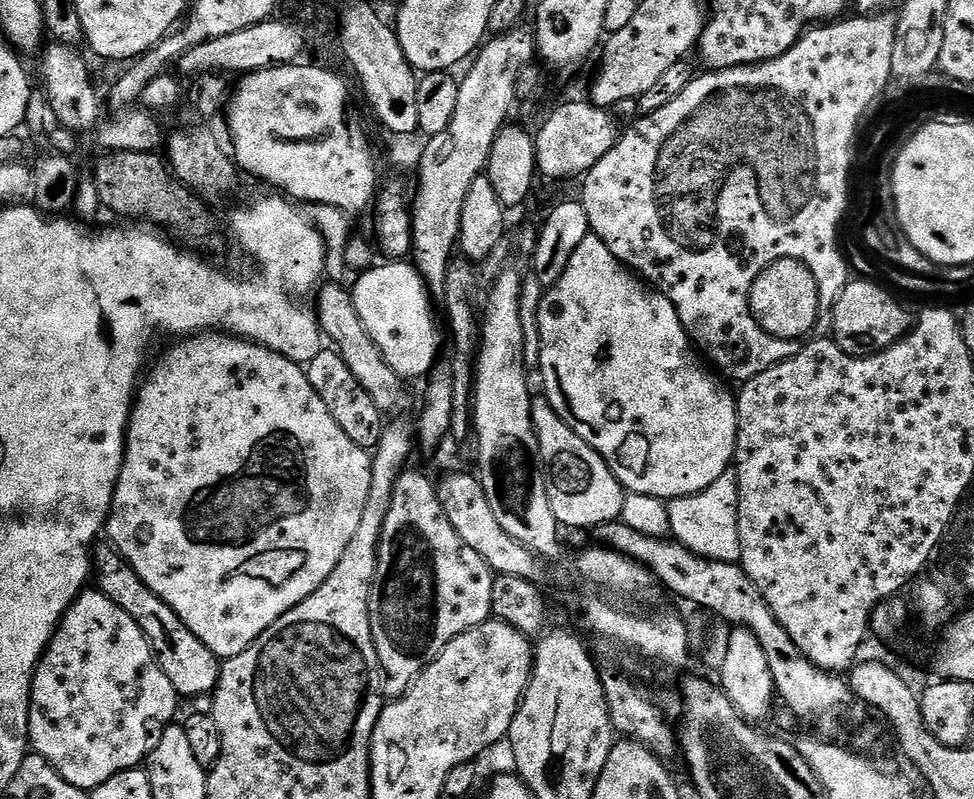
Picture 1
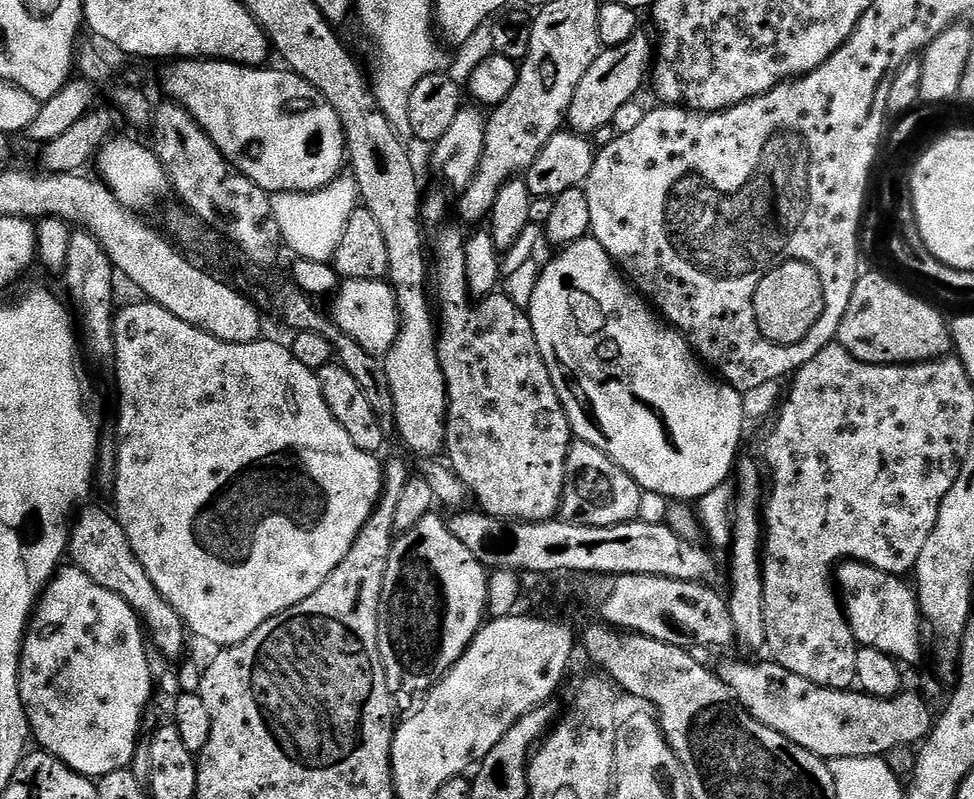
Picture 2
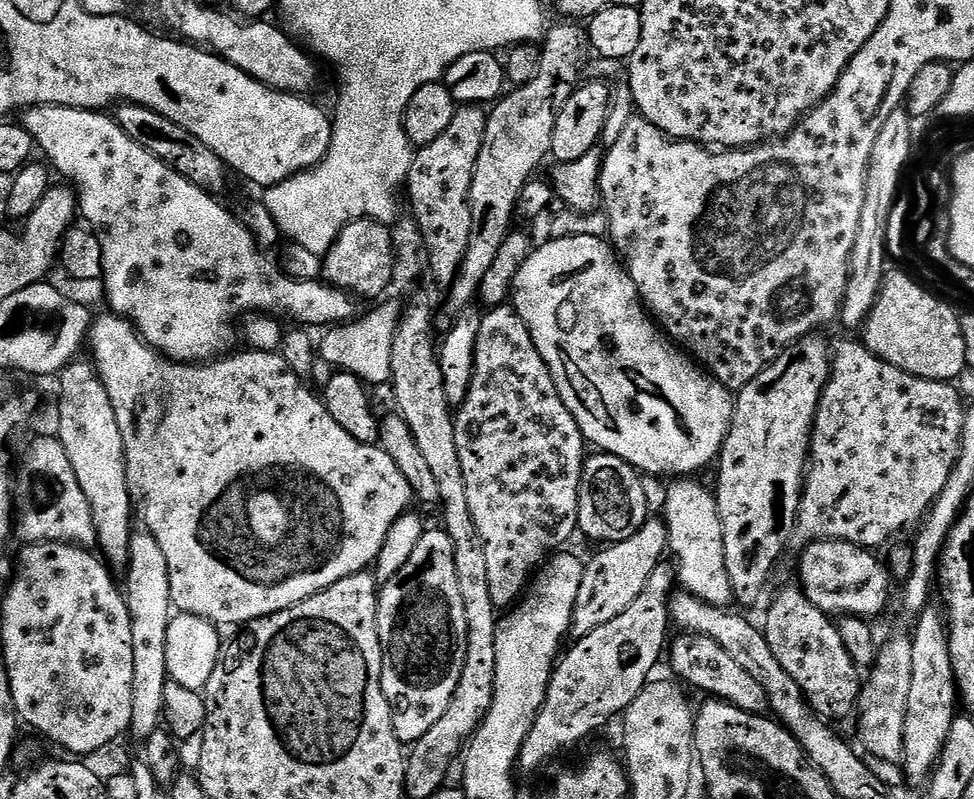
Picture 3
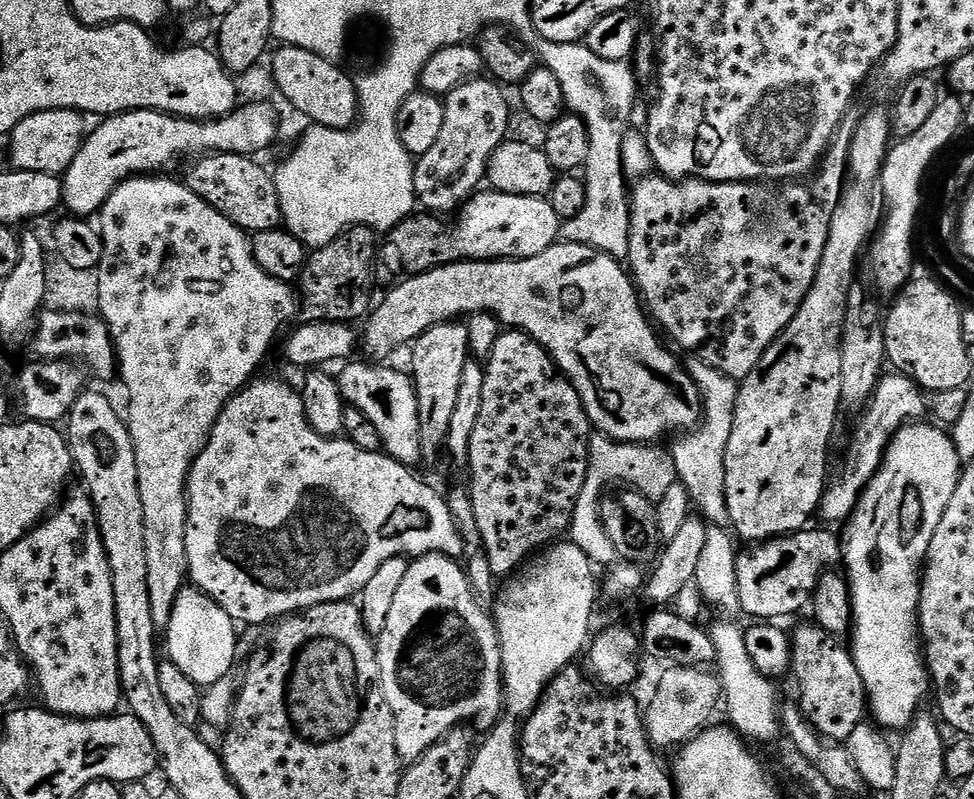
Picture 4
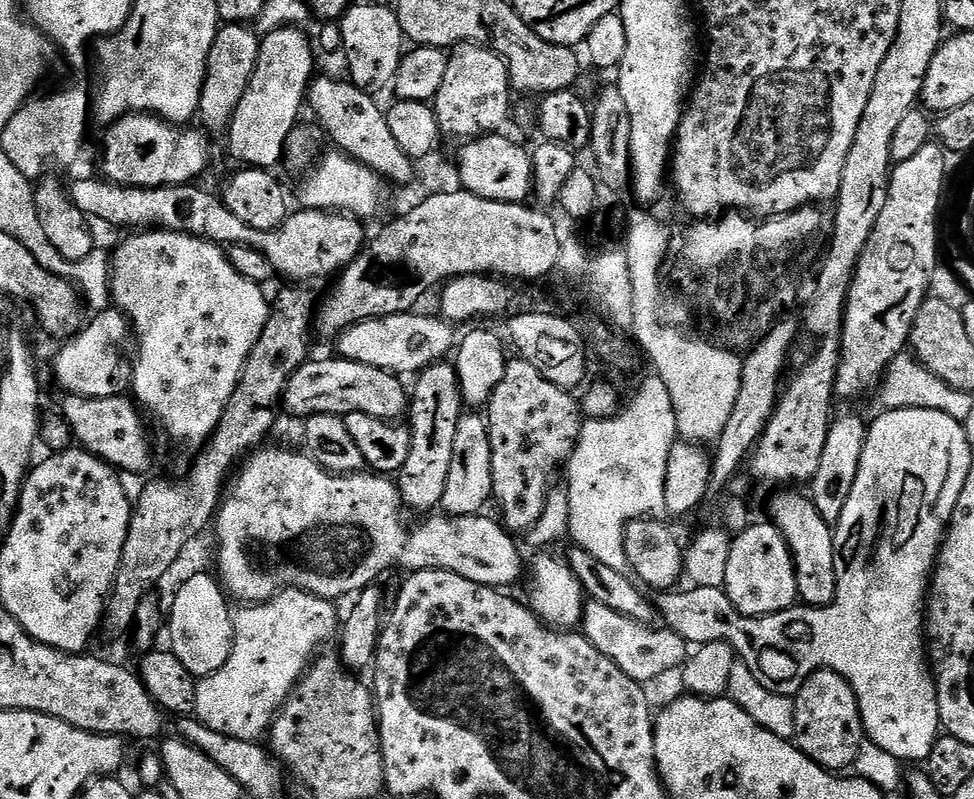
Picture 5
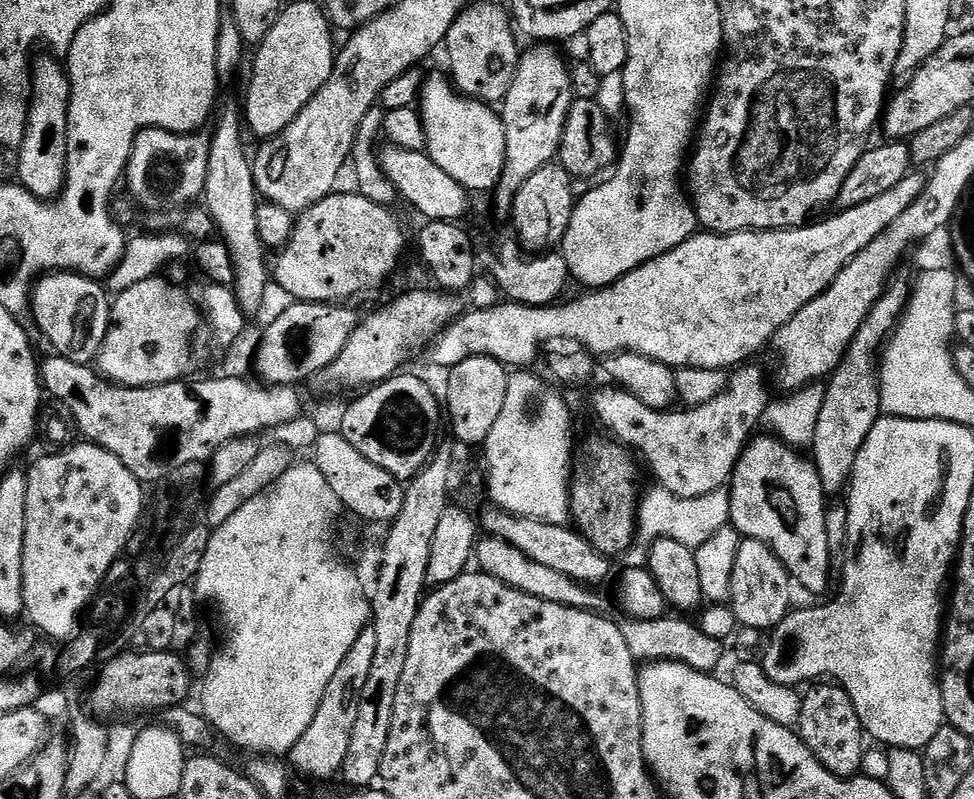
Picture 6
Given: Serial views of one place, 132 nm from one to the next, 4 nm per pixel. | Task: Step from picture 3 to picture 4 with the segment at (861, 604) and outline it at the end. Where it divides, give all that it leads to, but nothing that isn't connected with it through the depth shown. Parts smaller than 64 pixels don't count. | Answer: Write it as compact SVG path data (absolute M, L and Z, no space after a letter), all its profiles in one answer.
M812 531L794 532L790 536L777 536L775 540L756 542L737 555L737 588L741 613L753 616L751 619L756 622L776 622L779 616L792 616L811 605L821 576L829 566L839 565L842 560L840 536L837 533Z

